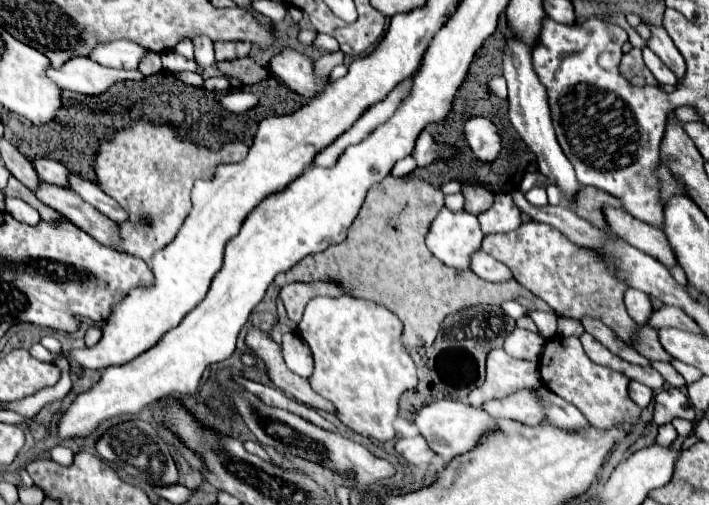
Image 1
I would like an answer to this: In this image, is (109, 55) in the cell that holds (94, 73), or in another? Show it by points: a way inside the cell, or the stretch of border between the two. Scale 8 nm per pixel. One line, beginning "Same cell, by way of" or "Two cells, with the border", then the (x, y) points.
Two cells, with the border (90, 57), (92, 58), (92, 60), (95, 60), (97, 63), (103, 64), (105, 67), (128, 70), (138, 69)

